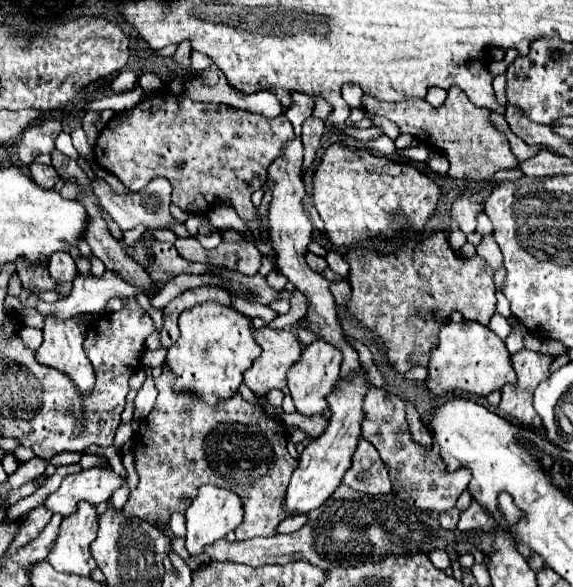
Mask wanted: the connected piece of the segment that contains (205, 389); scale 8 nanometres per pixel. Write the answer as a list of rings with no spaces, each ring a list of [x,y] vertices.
[[[202,303],[202,305],[196,305],[194,309],[190,311],[184,311],[180,315],[180,339],[168,349],[168,355],[166,355],[166,365],[170,367],[170,371],[176,375],[176,381],[174,381],[174,391],[188,391],[188,393],[194,393],[200,401],[204,401],[206,405],[210,407],[216,407],[220,401],[226,401],[230,399],[236,391],[238,391],[238,385],[242,383],[242,373],[252,365],[252,361],[260,355],[260,345],[256,345],[254,337],[252,337],[252,323],[248,321],[246,315],[238,313],[236,309],[232,307],[224,307],[220,303]]]

